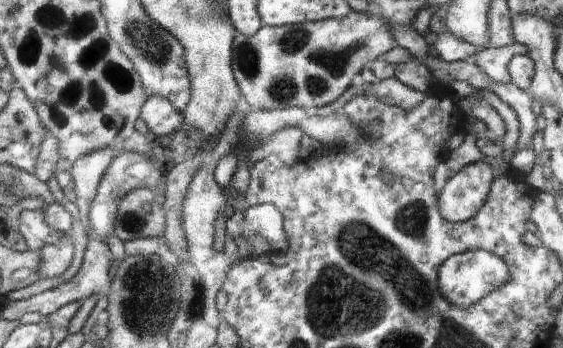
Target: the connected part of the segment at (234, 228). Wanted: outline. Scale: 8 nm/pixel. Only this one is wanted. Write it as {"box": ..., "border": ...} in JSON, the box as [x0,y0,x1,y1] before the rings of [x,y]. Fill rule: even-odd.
{"box":[227,204,287,256],"border":[[[257,204],[244,211],[235,209],[233,216],[227,219],[227,234],[230,239],[243,234],[254,256],[287,252],[283,218],[273,204]]]}

